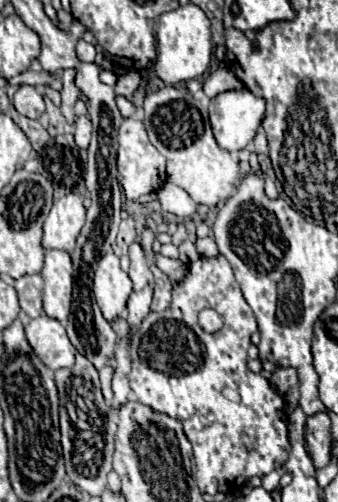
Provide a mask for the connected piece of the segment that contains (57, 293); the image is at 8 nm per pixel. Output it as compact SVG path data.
M46 250L42 278L44 278L44 312L50 318L66 324L72 300L70 254L62 250Z

